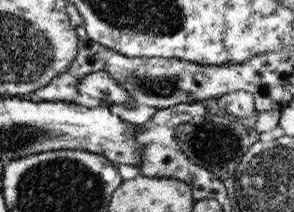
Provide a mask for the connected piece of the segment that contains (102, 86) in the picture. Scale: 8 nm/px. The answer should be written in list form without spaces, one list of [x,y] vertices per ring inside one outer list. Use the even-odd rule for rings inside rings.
[[[104,70],[95,71],[85,75],[78,84],[80,94],[86,93],[92,99],[100,99],[103,105],[132,104],[131,95],[120,82],[112,78]]]

